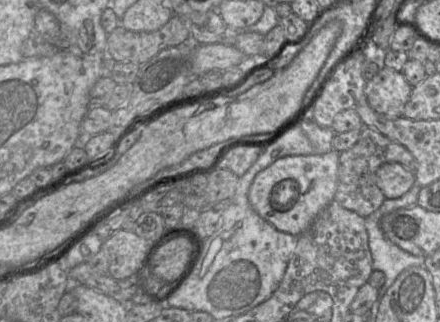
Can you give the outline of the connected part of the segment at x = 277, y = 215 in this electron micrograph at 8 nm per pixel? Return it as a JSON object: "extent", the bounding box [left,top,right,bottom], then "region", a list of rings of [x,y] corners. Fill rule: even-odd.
{"extent":[248,149,340,236],"region":[[[332,149],[324,154],[293,155],[277,159],[261,170],[249,188],[248,199],[252,208],[277,230],[295,236],[302,234],[318,214],[335,199],[340,153]]]}

